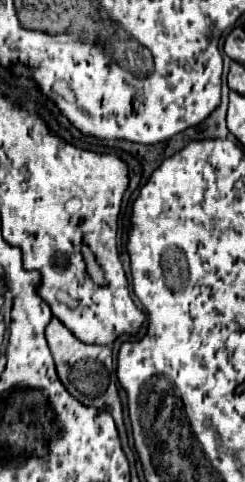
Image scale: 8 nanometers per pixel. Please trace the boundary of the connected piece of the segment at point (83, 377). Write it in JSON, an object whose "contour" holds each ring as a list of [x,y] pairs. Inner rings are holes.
{"contour":[[[53,318],[49,322],[45,336],[47,336],[47,342],[49,342],[49,350],[53,354],[53,360],[55,360],[57,376],[59,376],[61,384],[67,388],[67,392],[71,392],[71,396],[75,400],[81,400],[83,406],[91,406],[91,408],[111,412],[115,426],[117,426],[117,432],[123,438],[123,448],[129,448],[125,426],[123,426],[123,406],[121,406],[121,398],[119,398],[119,384],[117,384],[115,366],[113,366],[113,358],[111,358],[111,346],[81,342],[57,318]]]}

